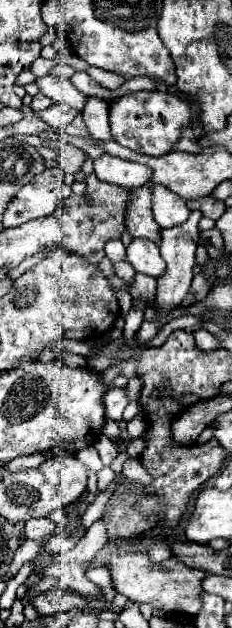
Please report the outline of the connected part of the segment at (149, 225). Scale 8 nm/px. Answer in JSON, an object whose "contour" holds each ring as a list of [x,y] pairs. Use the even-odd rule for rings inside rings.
{"contour":[[[139,186],[135,190],[129,190],[125,228],[133,238],[149,238],[159,244],[161,228],[153,218],[151,198],[153,198],[151,186]]]}

